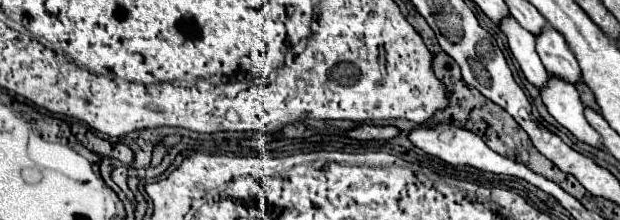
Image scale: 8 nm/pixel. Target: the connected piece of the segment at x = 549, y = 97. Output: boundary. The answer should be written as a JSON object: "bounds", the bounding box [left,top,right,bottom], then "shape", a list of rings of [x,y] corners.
{"bounds":[540,74,602,148],"shape":[[[550,74],[546,88],[540,90],[540,96],[542,96],[544,106],[548,108],[548,112],[554,116],[558,124],[568,128],[578,140],[590,146],[602,148],[598,132],[584,120],[584,114],[582,114],[584,106],[580,102],[576,88],[568,84],[568,80]]]}

